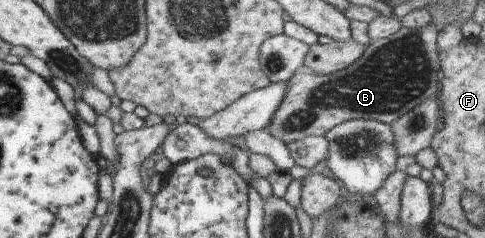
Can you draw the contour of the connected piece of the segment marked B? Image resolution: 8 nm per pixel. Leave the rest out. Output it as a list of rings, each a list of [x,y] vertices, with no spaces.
[[[432,21],[419,30],[401,27],[387,38],[370,41],[360,58],[349,64],[347,68],[330,72],[327,76],[317,76],[303,66],[288,81],[285,81],[287,92],[263,132],[277,138],[281,144],[289,144],[305,136],[324,135],[334,126],[349,119],[373,119],[383,124],[393,124],[393,120],[413,110],[423,101],[436,98],[437,83],[440,82],[437,78],[439,53],[435,45],[436,34]]]

